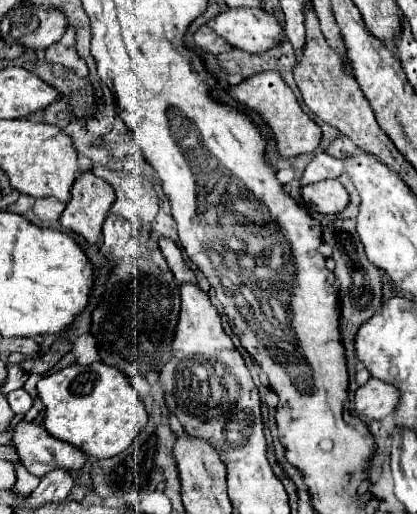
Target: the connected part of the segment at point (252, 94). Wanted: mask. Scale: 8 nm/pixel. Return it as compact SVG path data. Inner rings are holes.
M262 71L248 79L244 79L240 85L232 87L228 93L234 101L240 105L248 105L250 111L256 111L262 121L270 127L270 133L276 141L278 155L282 157L294 157L300 153L312 153L322 137L320 127L300 109L300 103L296 101L292 89L282 81L282 77L276 71Z

